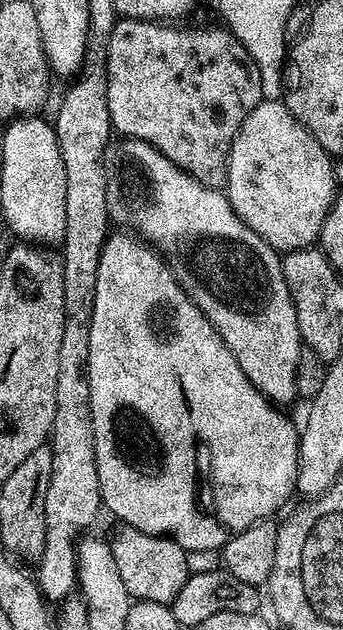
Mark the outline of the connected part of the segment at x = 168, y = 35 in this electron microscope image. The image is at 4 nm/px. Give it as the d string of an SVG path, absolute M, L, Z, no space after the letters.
M120 19L114 25L114 33L110 33L110 45L108 46L108 108L110 109L110 117L112 118L112 129L117 136L128 135L129 140L139 141L142 143L149 143L151 147L158 149L165 157L179 169L179 171L185 171L190 177L194 177L198 180L203 187L215 187L217 189L223 188L228 182L228 154L232 148L232 142L234 137L238 133L238 129L242 125L242 121L246 121L246 117L252 110L258 106L259 103L264 99L262 93L262 81L260 80L260 74L258 73L258 65L250 57L250 53L244 47L242 41L238 41L238 37L233 35L228 30L227 26L219 25L220 27L172 27L176 25L169 25L164 21L145 21L142 19Z

